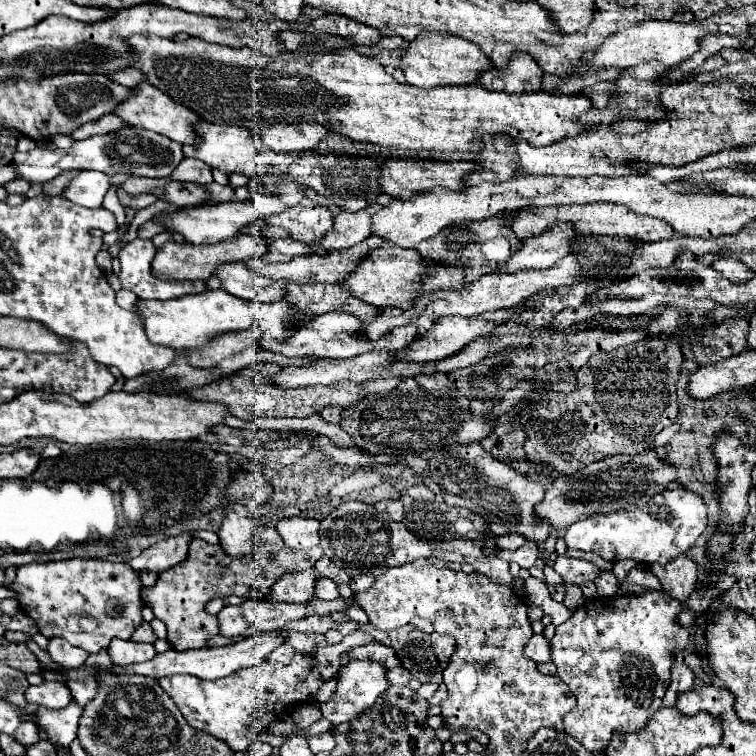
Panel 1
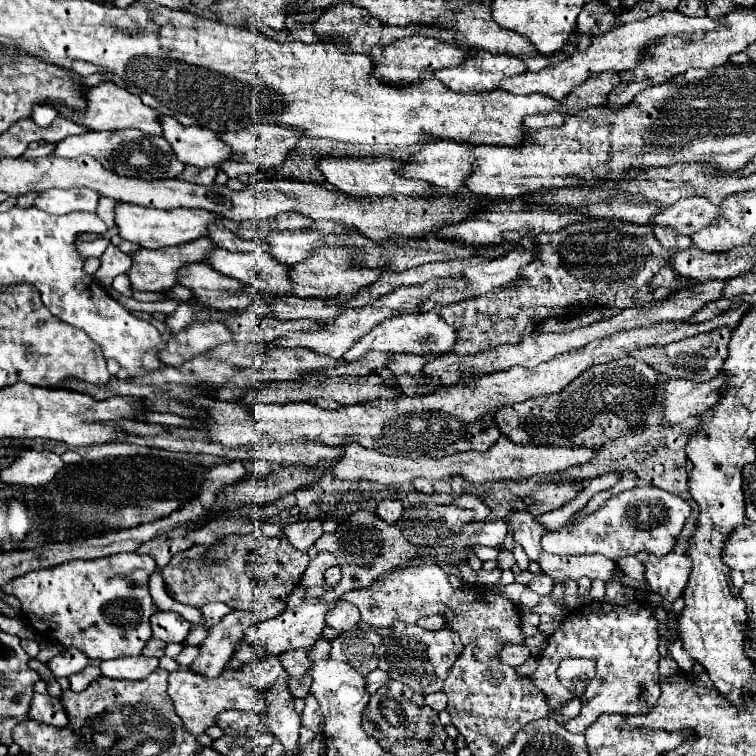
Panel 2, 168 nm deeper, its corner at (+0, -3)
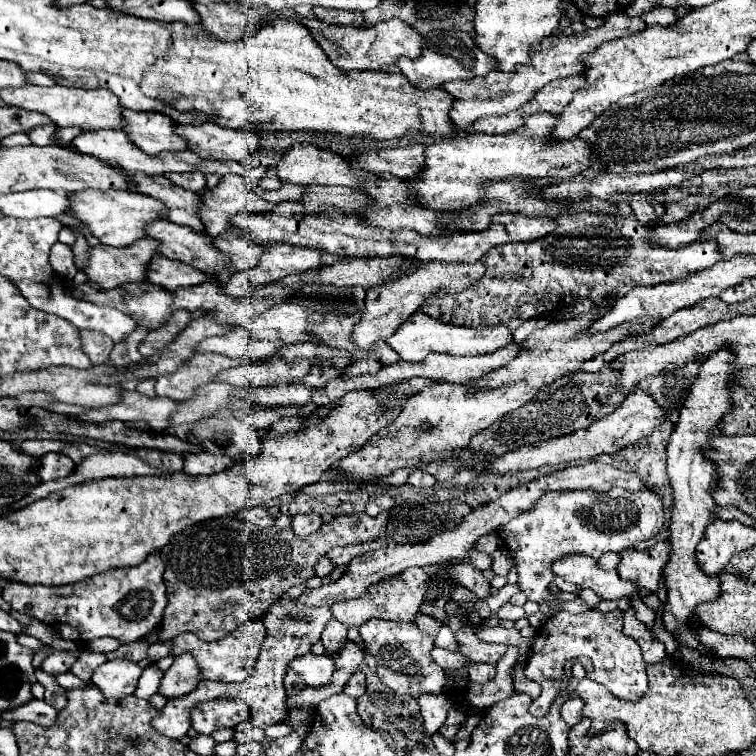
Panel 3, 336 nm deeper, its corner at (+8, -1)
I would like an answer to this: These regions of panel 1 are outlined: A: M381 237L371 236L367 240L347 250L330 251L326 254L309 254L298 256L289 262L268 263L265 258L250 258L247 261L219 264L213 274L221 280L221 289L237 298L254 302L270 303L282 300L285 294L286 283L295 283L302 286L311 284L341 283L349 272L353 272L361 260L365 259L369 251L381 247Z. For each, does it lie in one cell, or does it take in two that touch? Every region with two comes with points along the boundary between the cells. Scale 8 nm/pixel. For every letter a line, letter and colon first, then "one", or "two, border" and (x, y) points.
A: two, border (246, 261), (245, 264), (254, 272), (272, 279), (283, 279), (286, 282)

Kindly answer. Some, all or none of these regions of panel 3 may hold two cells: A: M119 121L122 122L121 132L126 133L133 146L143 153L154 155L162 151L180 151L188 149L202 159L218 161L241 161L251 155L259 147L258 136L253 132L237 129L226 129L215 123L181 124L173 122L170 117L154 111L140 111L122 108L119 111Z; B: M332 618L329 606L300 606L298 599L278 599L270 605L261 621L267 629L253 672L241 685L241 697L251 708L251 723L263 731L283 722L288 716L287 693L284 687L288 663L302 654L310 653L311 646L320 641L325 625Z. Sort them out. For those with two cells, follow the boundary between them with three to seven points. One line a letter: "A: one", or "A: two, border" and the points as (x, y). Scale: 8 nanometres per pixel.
A: two, border (174, 122), (173, 131), (188, 148)
B: one

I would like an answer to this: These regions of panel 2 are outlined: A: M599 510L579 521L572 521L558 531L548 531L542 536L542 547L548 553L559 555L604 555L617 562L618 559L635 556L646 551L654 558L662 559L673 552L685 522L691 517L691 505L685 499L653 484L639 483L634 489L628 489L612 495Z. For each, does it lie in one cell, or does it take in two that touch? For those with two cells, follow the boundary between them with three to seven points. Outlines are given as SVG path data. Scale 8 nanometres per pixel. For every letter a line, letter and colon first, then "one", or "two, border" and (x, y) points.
A: one

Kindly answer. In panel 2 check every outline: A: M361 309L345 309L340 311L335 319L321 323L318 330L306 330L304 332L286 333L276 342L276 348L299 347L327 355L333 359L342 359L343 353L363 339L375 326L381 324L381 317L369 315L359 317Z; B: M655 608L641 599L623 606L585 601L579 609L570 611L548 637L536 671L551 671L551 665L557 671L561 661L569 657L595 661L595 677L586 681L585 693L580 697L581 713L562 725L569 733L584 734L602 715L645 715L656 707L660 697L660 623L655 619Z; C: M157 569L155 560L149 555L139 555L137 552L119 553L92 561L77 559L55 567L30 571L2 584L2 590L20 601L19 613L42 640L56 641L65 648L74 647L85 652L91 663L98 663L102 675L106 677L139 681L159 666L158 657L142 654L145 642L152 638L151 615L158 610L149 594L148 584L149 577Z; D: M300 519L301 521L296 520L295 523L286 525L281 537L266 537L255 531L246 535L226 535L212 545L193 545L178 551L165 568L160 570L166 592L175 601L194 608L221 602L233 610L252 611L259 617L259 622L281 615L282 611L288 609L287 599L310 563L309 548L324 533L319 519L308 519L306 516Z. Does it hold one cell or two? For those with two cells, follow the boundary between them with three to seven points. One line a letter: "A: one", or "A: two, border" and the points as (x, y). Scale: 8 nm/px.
A: one
B: one
C: two, border (141, 654), (105, 659), (98, 663)
D: two, border (283, 536), (299, 550), (307, 552)

